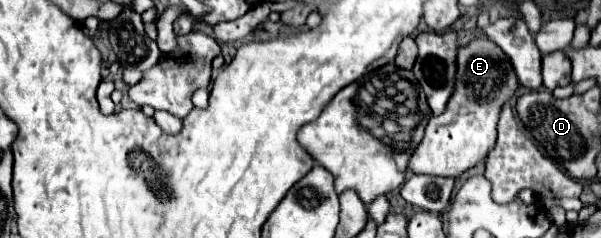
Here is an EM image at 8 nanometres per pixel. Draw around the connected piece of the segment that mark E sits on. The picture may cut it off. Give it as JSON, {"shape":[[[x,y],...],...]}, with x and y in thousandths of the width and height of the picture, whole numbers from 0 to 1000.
{"shape":[[[792,160],[762,218],[759,378],[745,454],[732,487],[719,487],[702,597],[692,613],[679,714],[686,731],[715,739],[765,739],[779,706],[809,664],[825,597],[825,513],[839,429],[852,412],[862,370],[862,328],[842,227],[812,160]]]}

